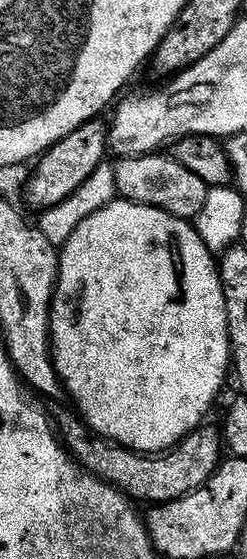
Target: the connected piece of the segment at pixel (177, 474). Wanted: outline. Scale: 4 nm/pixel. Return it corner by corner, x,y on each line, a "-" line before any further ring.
65,404
54,405
57,407
51,410
51,421
67,453
84,470
117,487
126,498
138,503
160,504
190,494
193,490
198,490
223,461
223,439
216,425
202,424
169,450
143,454
128,450
127,447
120,446
118,442
111,442
108,438
102,438
100,434
92,433
88,424
68,405
61,405

